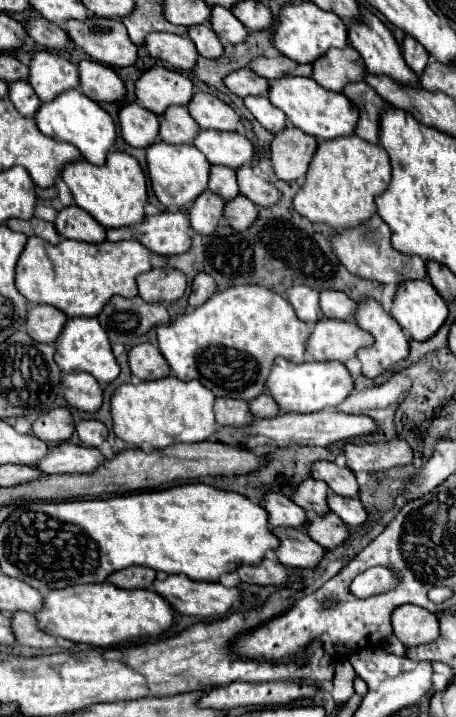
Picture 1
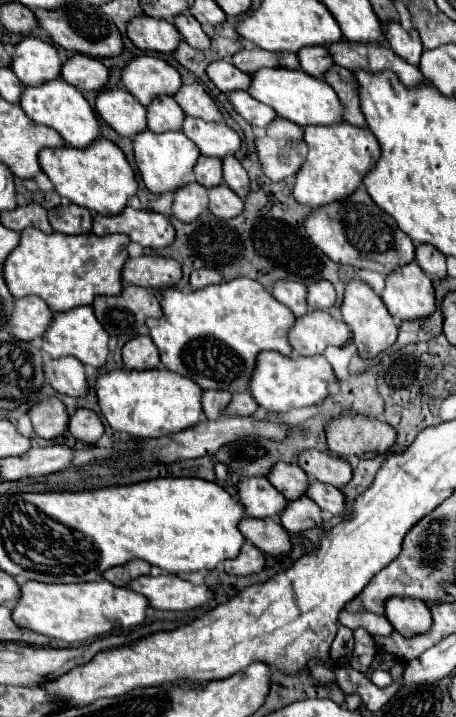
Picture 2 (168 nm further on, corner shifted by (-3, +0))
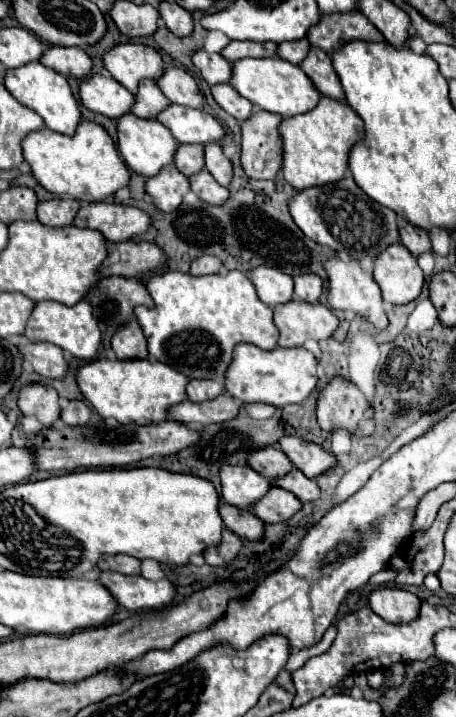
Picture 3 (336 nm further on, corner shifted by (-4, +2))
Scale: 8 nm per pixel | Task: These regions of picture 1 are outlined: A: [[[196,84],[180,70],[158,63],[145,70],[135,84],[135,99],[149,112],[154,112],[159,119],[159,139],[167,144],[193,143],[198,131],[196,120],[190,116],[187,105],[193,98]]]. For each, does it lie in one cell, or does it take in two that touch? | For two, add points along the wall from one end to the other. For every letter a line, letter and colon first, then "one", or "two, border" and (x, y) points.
A: two, border (186, 106), (173, 104), (158, 115)

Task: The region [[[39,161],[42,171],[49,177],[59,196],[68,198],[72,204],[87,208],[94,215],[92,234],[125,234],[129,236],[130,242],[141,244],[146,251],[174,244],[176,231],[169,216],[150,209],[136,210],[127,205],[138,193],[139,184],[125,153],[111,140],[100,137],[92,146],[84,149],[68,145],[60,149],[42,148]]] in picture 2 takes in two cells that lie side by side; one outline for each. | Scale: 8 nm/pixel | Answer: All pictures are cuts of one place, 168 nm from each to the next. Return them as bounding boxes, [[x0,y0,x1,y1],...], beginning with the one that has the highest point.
[[39,137,138,216],[92,206,176,251]]

